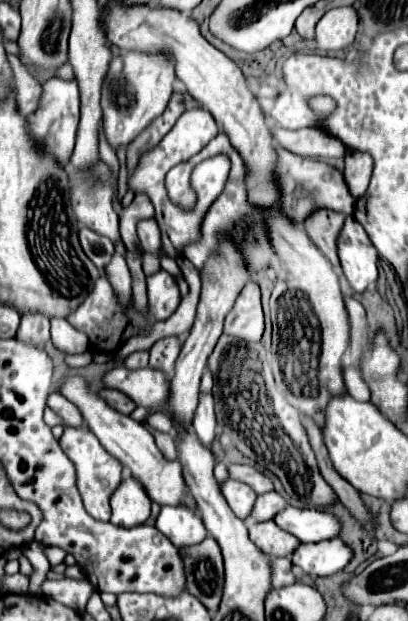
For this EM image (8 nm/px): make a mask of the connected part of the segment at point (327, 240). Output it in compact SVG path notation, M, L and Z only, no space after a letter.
M319 211L315 217L309 217L305 221L305 233L311 237L311 241L317 245L317 249L331 261L335 273L341 277L341 283L345 287L345 297L351 297L353 291L349 289L349 285L343 279L343 271L339 265L339 257L337 257L337 237L343 229L343 221L345 217L341 217L341 213L327 213L327 211Z

